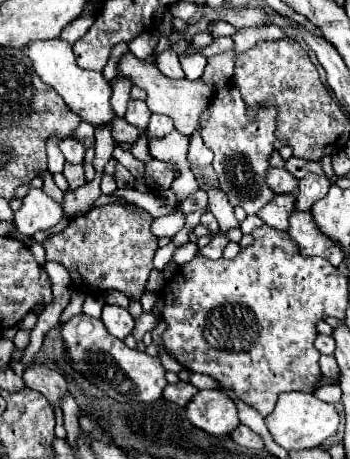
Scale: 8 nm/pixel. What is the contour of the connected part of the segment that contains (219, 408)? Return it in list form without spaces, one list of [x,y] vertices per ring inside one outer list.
[[[221,389],[197,391],[187,405],[187,417],[195,427],[211,435],[229,435],[239,425],[239,409],[235,401]]]

